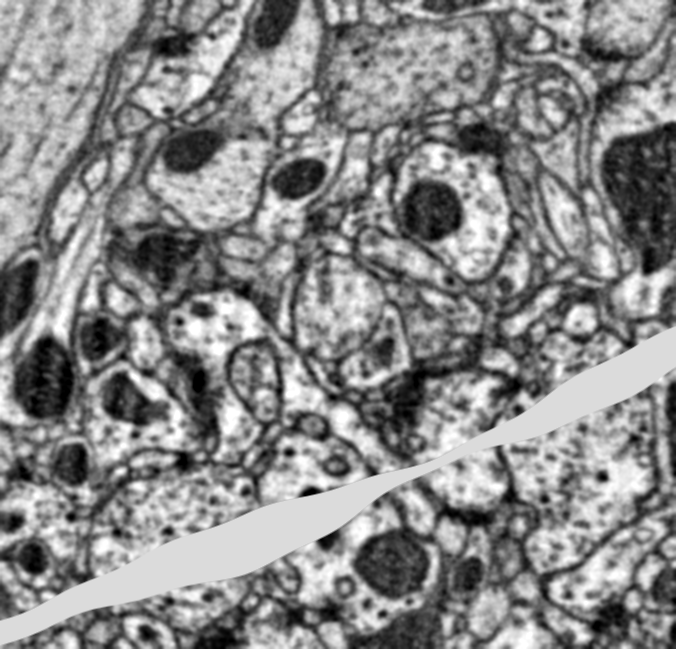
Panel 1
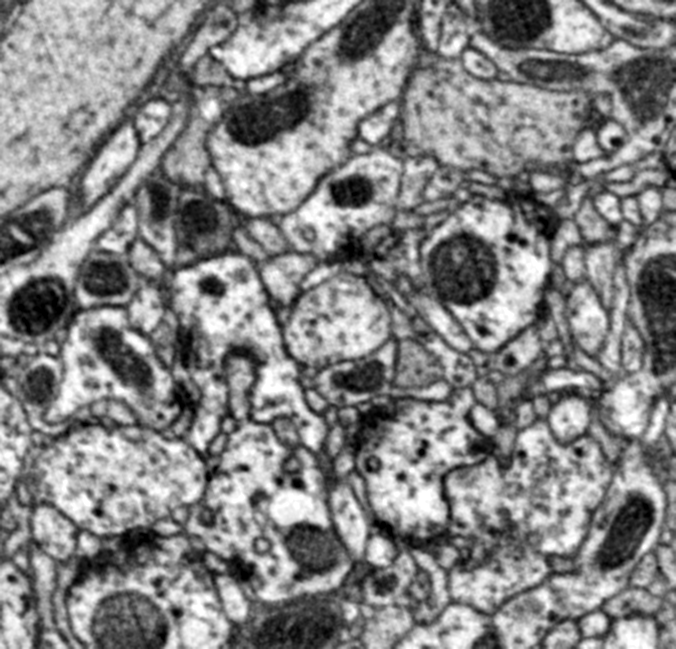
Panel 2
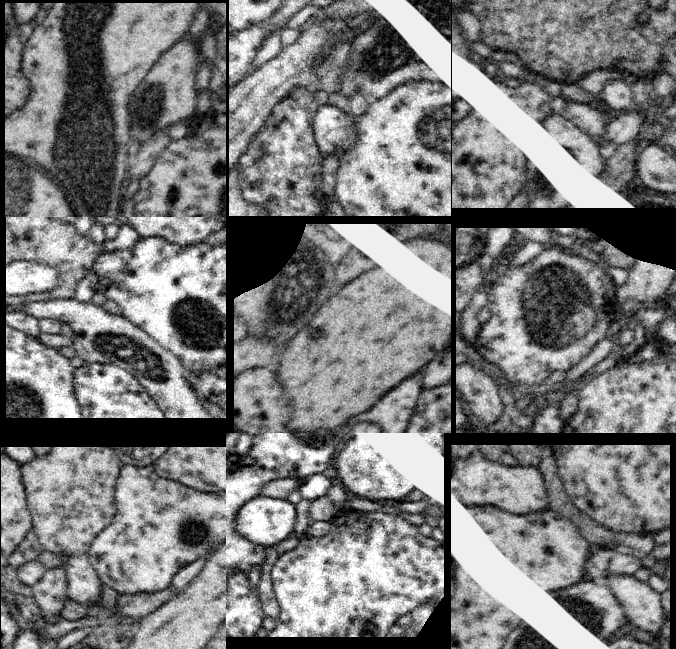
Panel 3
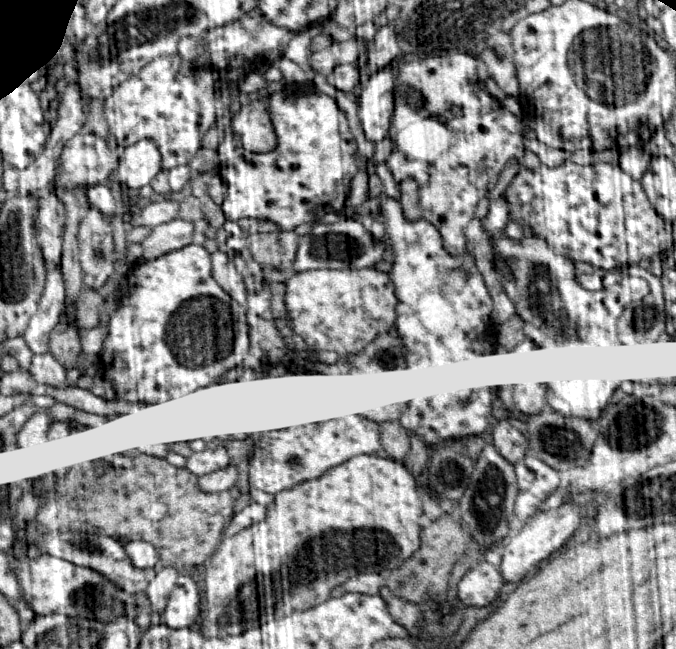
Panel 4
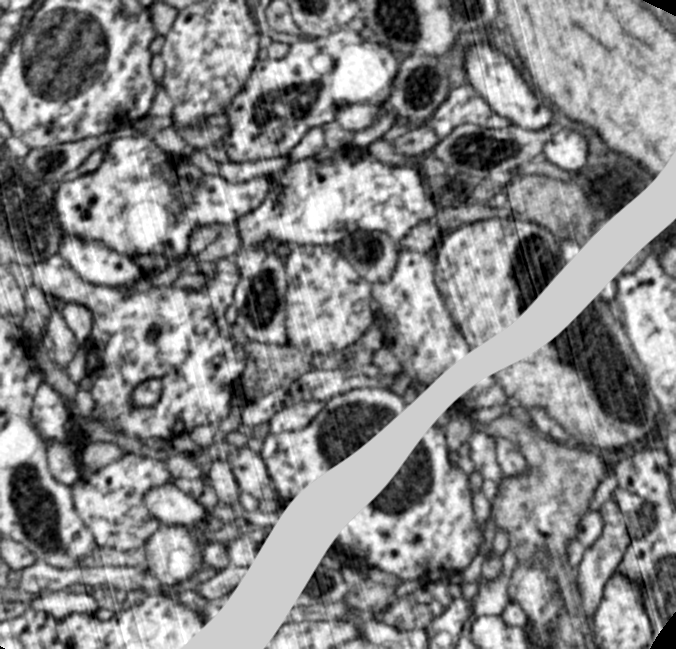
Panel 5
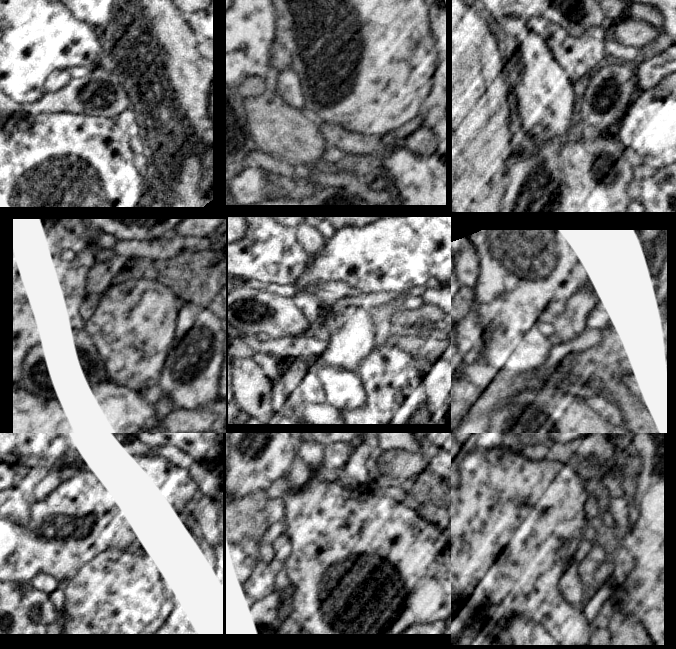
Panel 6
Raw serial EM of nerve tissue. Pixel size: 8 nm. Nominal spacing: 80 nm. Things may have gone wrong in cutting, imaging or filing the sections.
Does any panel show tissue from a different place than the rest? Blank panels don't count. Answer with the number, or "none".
3

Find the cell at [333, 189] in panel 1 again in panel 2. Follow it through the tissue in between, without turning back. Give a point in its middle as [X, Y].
[418, 170]

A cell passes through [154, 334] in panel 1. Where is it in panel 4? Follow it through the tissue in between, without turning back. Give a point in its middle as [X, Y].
[529, 393]

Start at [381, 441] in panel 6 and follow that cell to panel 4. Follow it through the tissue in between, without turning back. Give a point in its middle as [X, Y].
[51, 306]

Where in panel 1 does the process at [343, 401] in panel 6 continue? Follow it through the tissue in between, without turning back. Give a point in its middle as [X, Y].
[581, 320]

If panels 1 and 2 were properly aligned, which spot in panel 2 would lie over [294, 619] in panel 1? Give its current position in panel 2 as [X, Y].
[201, 561]

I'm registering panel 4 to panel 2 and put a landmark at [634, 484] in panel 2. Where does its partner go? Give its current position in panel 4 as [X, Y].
[86, 94]

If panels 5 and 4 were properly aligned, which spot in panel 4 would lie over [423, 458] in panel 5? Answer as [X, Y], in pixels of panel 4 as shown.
[208, 365]

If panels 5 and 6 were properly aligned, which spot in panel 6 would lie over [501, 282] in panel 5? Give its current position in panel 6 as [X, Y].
[368, 72]

